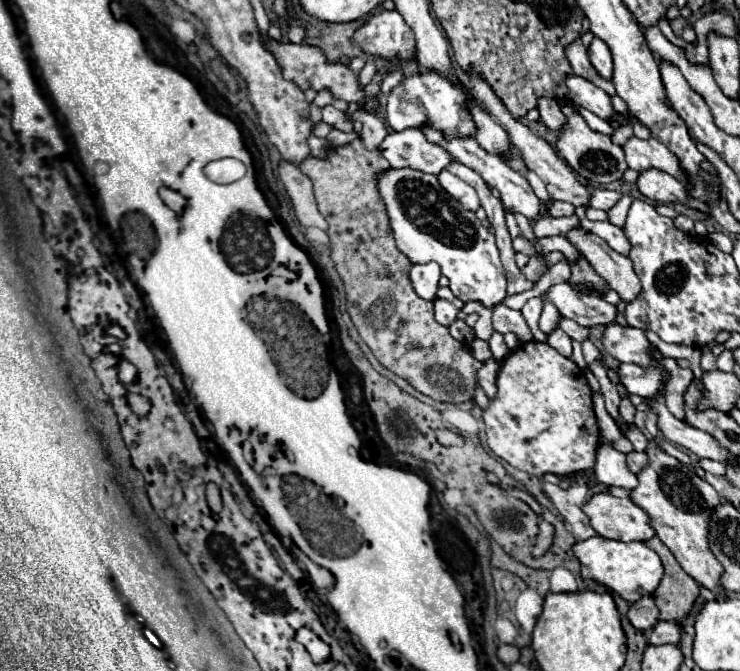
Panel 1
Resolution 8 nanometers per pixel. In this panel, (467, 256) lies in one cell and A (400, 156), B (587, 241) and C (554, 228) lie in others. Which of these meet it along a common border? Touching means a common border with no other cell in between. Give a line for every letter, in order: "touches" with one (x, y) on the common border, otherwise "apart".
A: touches (413, 168)
B: apart
C: apart

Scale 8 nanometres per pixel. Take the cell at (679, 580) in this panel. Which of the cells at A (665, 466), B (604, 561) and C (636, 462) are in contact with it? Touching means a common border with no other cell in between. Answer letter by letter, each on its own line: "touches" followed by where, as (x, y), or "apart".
A: touches (677, 560)
B: touches (661, 564)
C: apart

